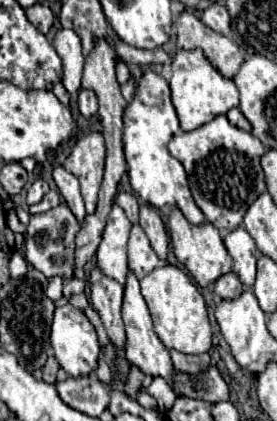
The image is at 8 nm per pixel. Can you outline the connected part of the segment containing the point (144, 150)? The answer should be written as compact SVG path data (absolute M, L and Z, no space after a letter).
M146 72L138 82L136 96L124 114L124 154L130 184L134 192L154 208L180 208L188 222L200 226L206 218L192 198L184 166L168 152L168 142L176 132L180 132L180 124L170 102L168 82L154 72Z

